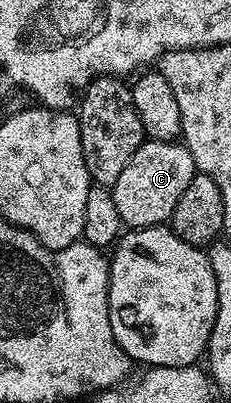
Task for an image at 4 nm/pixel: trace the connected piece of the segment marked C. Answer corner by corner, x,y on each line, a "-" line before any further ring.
144,139
133,158
129,158
125,170
121,170
121,178
110,185
113,202
117,202
117,214
121,214
124,225
128,229
166,225
196,171
193,154
189,154
182,142

